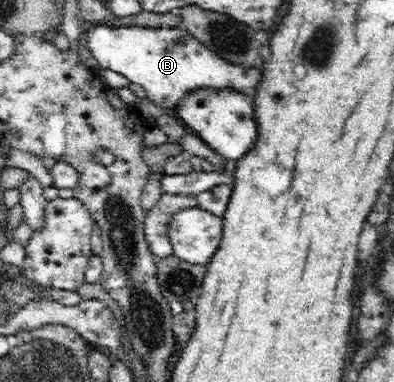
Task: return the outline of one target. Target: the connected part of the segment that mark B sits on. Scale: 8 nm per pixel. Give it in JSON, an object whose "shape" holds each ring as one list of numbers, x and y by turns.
{"shape":[[99,23,85,35,87,46,98,61,99,70,113,70,130,82,139,84,146,92,145,98,170,112,189,91,231,87,253,97,261,80,261,62,251,68,231,64,182,27,126,27]]}

